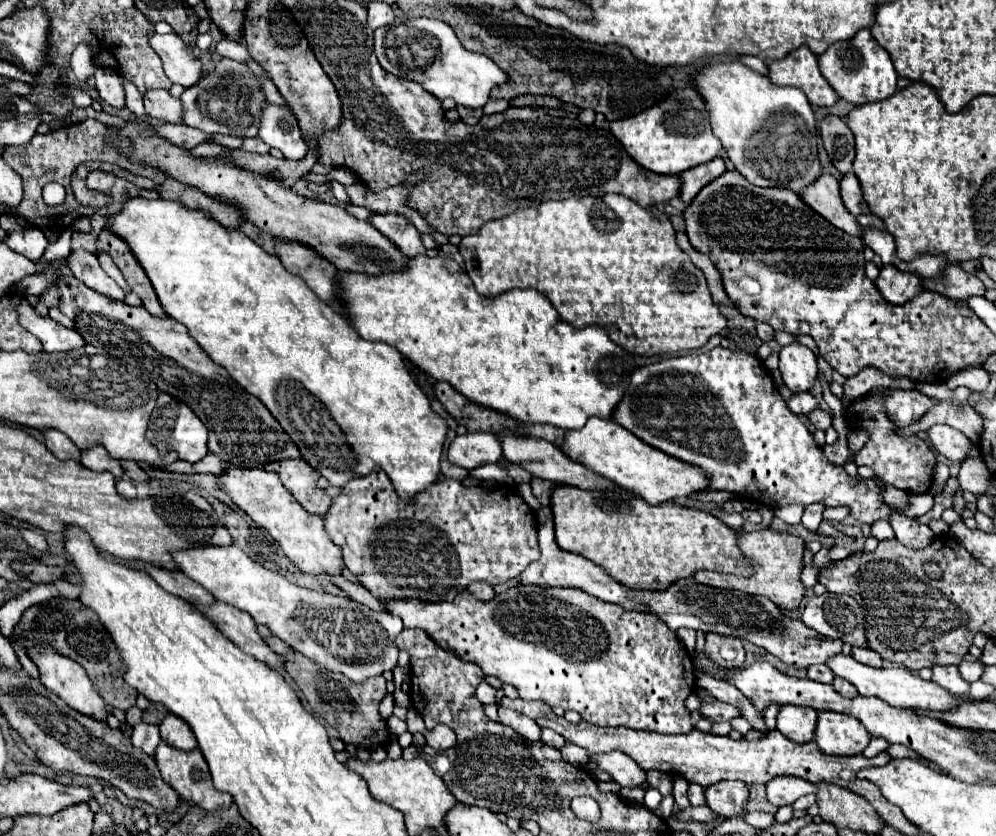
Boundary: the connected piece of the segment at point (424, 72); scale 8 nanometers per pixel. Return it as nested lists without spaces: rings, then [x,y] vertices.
[[[431,18],[407,20],[407,24],[391,24],[375,30],[375,54],[387,72],[421,84],[437,100],[451,98],[455,104],[471,110],[483,108],[491,90],[509,80],[507,72],[489,56],[465,50],[449,24]]]

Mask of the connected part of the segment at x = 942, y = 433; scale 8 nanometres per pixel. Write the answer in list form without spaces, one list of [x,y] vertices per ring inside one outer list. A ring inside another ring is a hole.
[[[935,424],[927,430],[927,436],[937,452],[941,452],[949,460],[963,460],[967,454],[967,448],[971,448],[971,440],[961,434],[959,430],[945,426],[945,424]]]

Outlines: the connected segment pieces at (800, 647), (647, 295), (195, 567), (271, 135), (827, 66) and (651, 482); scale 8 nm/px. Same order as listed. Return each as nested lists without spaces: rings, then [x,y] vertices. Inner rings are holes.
[[[681,578],[671,584],[667,590],[661,592],[647,592],[647,590],[629,590],[631,598],[637,604],[649,608],[651,614],[659,616],[669,630],[679,628],[693,628],[701,632],[715,632],[725,636],[735,636],[747,640],[759,648],[765,648],[779,660],[789,666],[809,668],[813,664],[823,664],[835,654],[841,652],[843,642],[831,640],[813,628],[807,628],[801,620],[793,620],[787,616],[779,606],[775,606],[765,596],[751,596],[733,590],[719,590],[705,584],[697,584],[691,578]]]
[[[621,194],[545,200],[537,208],[515,210],[505,218],[489,220],[477,234],[463,236],[459,252],[479,294],[497,296],[513,288],[533,288],[547,296],[571,326],[607,326],[613,342],[633,354],[657,356],[695,350],[727,324],[719,308],[713,306],[703,272],[677,246],[665,212],[661,214],[657,206],[649,206],[647,212]]]
[[[237,546],[183,550],[175,554],[175,562],[185,576],[207,588],[217,600],[249,612],[257,624],[269,626],[277,638],[297,648],[319,668],[341,672],[353,682],[365,682],[371,676],[393,670],[397,664],[399,650],[395,638],[403,630],[399,616],[373,612],[347,596],[333,596],[323,590],[291,584],[279,572],[253,562]]]
[[[265,102],[261,110],[259,134],[267,146],[279,148],[285,158],[297,160],[305,156],[305,142],[299,136],[297,120],[289,106],[279,106],[273,102]]]
[[[867,28],[859,30],[849,40],[839,40],[831,44],[819,56],[819,70],[833,90],[851,104],[865,104],[889,98],[897,90],[897,72],[893,68],[889,52],[875,42]]]
[[[591,418],[587,420],[587,424],[581,430],[567,430],[563,440],[563,444],[559,446],[571,460],[583,464],[585,468],[593,470],[595,474],[611,480],[613,484],[641,496],[645,502],[649,504],[661,504],[665,500],[673,500],[673,498],[685,498],[687,494],[699,492],[707,488],[707,480],[703,480],[703,472],[699,474],[697,468],[687,468],[687,464],[679,464],[677,460],[671,460],[671,456],[663,456],[663,452],[655,452],[655,448],[651,448],[649,444],[645,444],[643,440],[639,440],[637,436],[633,436],[631,432],[623,430],[617,422],[613,420],[603,420],[603,418]]]

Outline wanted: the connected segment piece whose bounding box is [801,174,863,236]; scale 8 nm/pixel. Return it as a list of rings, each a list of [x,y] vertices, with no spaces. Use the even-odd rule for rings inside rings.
[[[821,174],[819,180],[811,184],[811,188],[805,188],[801,194],[805,198],[805,204],[815,208],[815,212],[819,212],[825,220],[851,236],[861,236],[863,228],[857,218],[845,208],[839,192],[839,182],[831,174]]]

